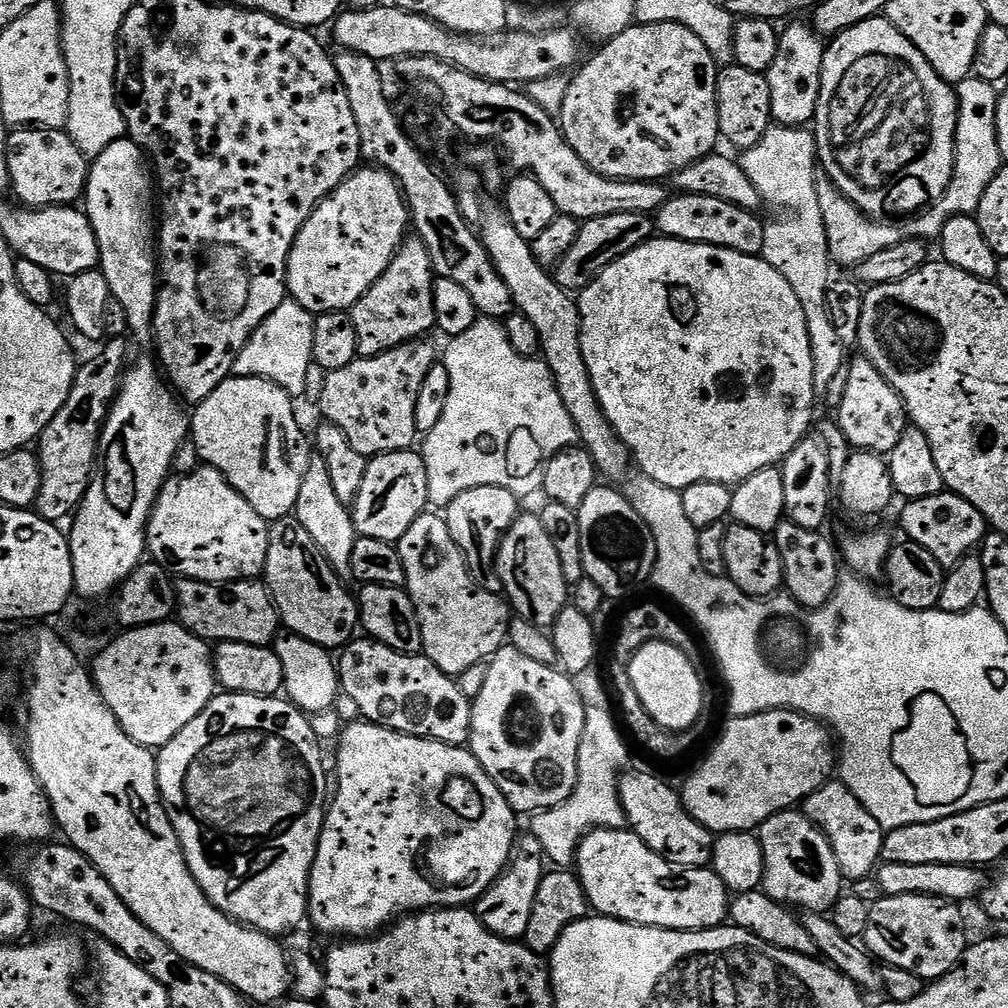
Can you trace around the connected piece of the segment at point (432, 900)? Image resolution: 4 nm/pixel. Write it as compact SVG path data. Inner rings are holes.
M352 722L341 731L335 748L334 795L326 808L324 829L320 835L308 883L307 919L310 924L312 920L318 931L325 932L328 936L336 936L332 938L368 938L387 929L397 918L409 914L471 905L504 873L504 867L508 865L508 859L512 856L512 847L518 835L518 816L508 805L508 799L500 793L496 783L488 777L486 770L482 770L478 758L473 756L467 747L443 744L437 740L423 740L421 736L407 736L404 732L395 732L382 727L381 724Z

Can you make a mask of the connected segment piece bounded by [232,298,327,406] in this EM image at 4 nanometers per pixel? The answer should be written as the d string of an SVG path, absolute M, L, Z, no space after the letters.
M285 298L278 310L271 312L253 330L242 354L238 354L234 362L232 376L257 376L269 380L293 398L299 398L304 392L305 400L312 406L317 405L327 373L312 359L315 325L313 313L306 311L297 300Z

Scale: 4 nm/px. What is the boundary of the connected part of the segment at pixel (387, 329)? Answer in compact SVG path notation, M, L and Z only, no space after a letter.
M418 238L405 239L396 251L396 257L390 262L388 269L378 278L378 282L374 282L374 286L370 286L370 290L366 290L366 294L362 294L359 302L350 309L350 315L354 322L354 334L358 334L359 355L377 356L411 340L427 337L428 331L433 331L436 328L436 315L432 301L433 283L434 273L426 246Z

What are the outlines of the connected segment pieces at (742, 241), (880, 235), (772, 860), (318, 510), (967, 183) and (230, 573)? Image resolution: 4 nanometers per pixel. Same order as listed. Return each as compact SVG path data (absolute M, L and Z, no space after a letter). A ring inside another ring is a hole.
M687 194L673 195L661 206L654 216L654 228L661 237L670 240L685 240L695 244L709 244L726 250L734 250L738 254L747 256L760 256L764 251L765 221L759 220L756 212L748 212L742 206L734 206L734 202L722 202L722 198L709 196L689 196Z
M827 178L817 179L818 207L822 209L822 222L826 226L828 239L828 258L833 265L841 264L848 270L855 269L857 264L866 262L878 250L886 250L905 239L906 232L896 222L881 222L867 216L858 206L854 206L842 195L832 181Z
M800 810L774 814L760 825L758 835L764 855L762 891L772 900L793 909L827 913L842 894L840 867L828 835Z
M313 455L306 466L306 478L302 478L302 490L298 490L298 502L294 519L314 538L314 546L326 558L326 562L336 572L341 580L352 580L352 567L350 566L350 554L354 554L354 542L358 539L358 533L349 505L343 504L330 483L330 470L326 470L326 462L322 458Z
M973 74L955 85L955 90L960 109L956 127L956 168L952 171L952 181L940 200L911 221L911 235L925 242L935 241L950 218L975 214L980 208L982 194L986 194L986 186L994 182L1002 167L996 133L996 111L1000 101L997 85L980 80Z
M207 466L195 468L187 474L176 474L167 480L156 499L156 505L148 519L146 533L146 552L155 563L168 569L173 577L185 580L201 580L211 584L229 584L232 580L256 580L264 576L264 567L268 557L269 521L263 520L226 482L218 470Z

